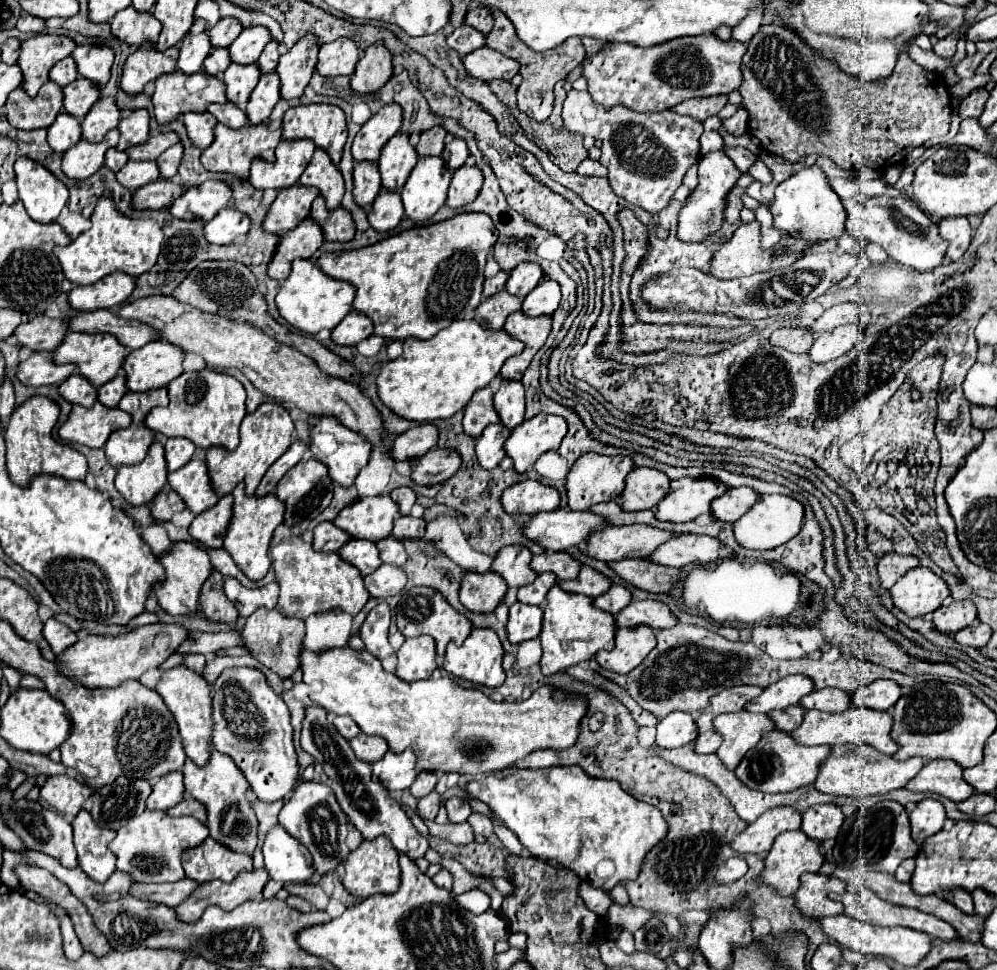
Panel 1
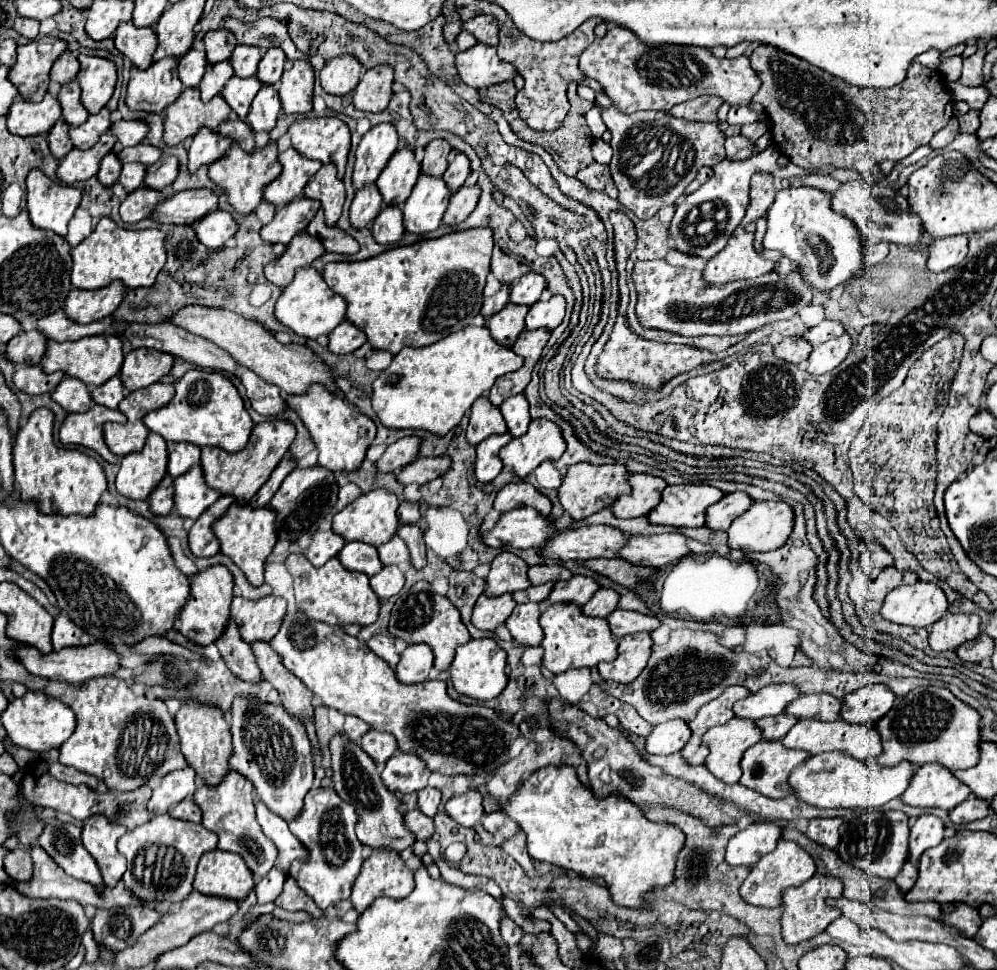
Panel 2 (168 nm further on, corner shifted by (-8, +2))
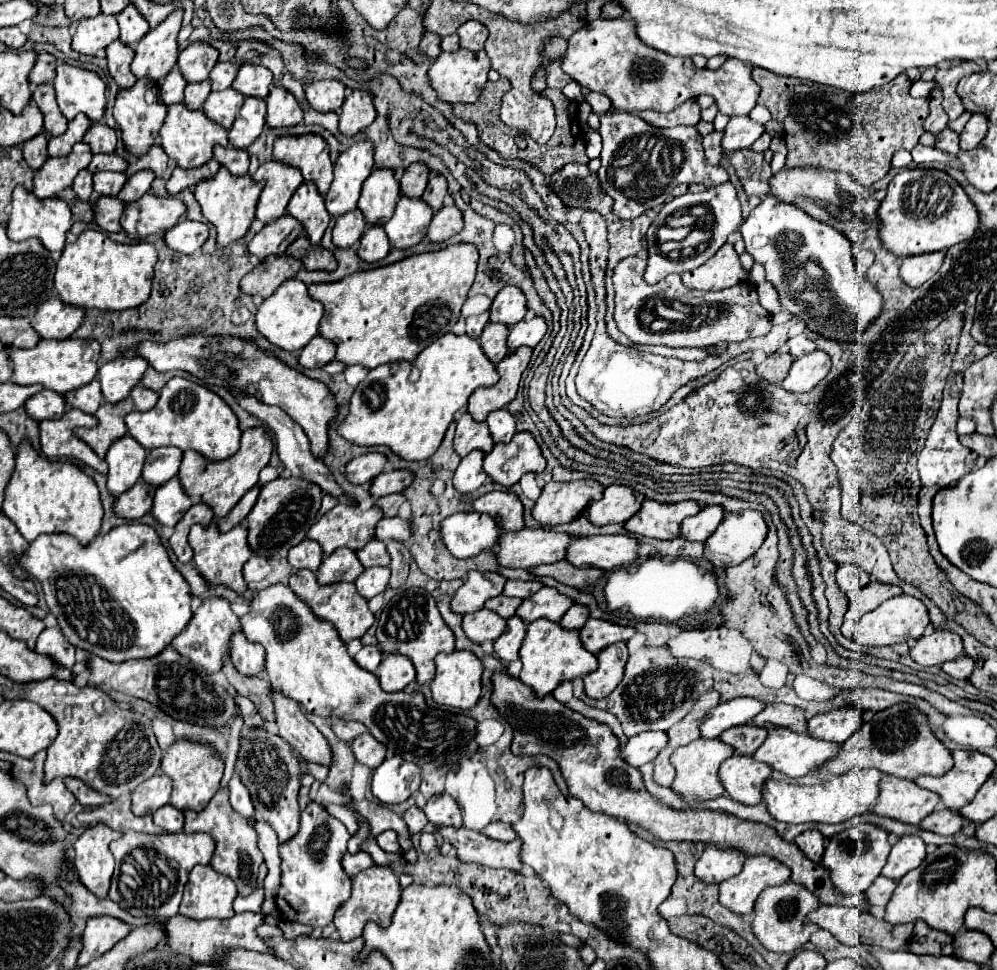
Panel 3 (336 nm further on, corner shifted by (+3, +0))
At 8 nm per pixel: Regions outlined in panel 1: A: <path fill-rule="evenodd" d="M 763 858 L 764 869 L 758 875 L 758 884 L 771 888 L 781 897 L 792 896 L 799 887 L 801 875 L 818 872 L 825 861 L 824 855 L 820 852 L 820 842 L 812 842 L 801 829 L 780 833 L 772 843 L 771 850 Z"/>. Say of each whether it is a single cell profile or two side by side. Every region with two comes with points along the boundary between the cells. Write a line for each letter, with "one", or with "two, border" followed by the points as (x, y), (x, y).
A: one

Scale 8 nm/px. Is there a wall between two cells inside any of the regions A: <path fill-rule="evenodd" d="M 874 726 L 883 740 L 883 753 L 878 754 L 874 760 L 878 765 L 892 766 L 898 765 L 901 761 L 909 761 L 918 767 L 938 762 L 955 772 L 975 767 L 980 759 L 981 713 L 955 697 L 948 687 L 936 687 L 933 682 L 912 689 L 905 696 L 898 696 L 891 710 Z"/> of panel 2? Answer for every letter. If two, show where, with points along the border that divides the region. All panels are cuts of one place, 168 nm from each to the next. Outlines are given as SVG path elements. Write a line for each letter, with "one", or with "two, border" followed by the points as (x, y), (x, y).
A: one

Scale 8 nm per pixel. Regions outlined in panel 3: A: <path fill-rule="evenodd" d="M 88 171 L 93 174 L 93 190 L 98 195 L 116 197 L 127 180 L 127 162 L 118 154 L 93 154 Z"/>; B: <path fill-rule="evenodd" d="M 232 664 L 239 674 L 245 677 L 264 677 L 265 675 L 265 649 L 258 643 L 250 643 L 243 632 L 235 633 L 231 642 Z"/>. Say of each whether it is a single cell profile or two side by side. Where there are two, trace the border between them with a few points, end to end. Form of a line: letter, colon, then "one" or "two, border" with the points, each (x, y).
A: two, border (125, 173), (123, 171), (103, 170), (93, 174)
B: one

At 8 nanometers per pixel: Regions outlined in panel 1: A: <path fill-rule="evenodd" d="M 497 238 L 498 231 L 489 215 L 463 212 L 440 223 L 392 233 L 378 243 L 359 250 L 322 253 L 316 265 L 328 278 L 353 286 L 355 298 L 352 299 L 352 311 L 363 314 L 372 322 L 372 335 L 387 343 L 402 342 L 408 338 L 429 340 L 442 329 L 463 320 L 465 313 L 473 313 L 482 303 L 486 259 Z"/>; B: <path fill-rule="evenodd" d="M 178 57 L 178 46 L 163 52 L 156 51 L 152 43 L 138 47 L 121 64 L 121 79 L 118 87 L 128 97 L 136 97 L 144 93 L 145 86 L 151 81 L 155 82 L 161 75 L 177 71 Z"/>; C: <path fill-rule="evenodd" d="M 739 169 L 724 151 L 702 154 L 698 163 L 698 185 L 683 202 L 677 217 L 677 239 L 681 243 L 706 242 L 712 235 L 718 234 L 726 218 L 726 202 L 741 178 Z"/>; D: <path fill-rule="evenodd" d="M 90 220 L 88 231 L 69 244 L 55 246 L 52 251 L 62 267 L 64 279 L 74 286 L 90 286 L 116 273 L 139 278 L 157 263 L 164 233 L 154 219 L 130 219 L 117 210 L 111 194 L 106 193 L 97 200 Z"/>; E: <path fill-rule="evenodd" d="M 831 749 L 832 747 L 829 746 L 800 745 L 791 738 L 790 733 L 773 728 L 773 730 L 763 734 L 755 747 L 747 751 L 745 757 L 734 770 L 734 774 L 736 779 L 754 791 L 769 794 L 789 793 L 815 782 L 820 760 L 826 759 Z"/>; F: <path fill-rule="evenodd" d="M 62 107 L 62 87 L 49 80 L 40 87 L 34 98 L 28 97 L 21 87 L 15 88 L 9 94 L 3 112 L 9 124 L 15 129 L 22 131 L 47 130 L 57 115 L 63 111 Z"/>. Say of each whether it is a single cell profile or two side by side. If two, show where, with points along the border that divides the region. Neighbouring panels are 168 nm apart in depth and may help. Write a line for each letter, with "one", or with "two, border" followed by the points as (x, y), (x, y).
A: one
B: one
C: one
D: one
E: one
F: one

